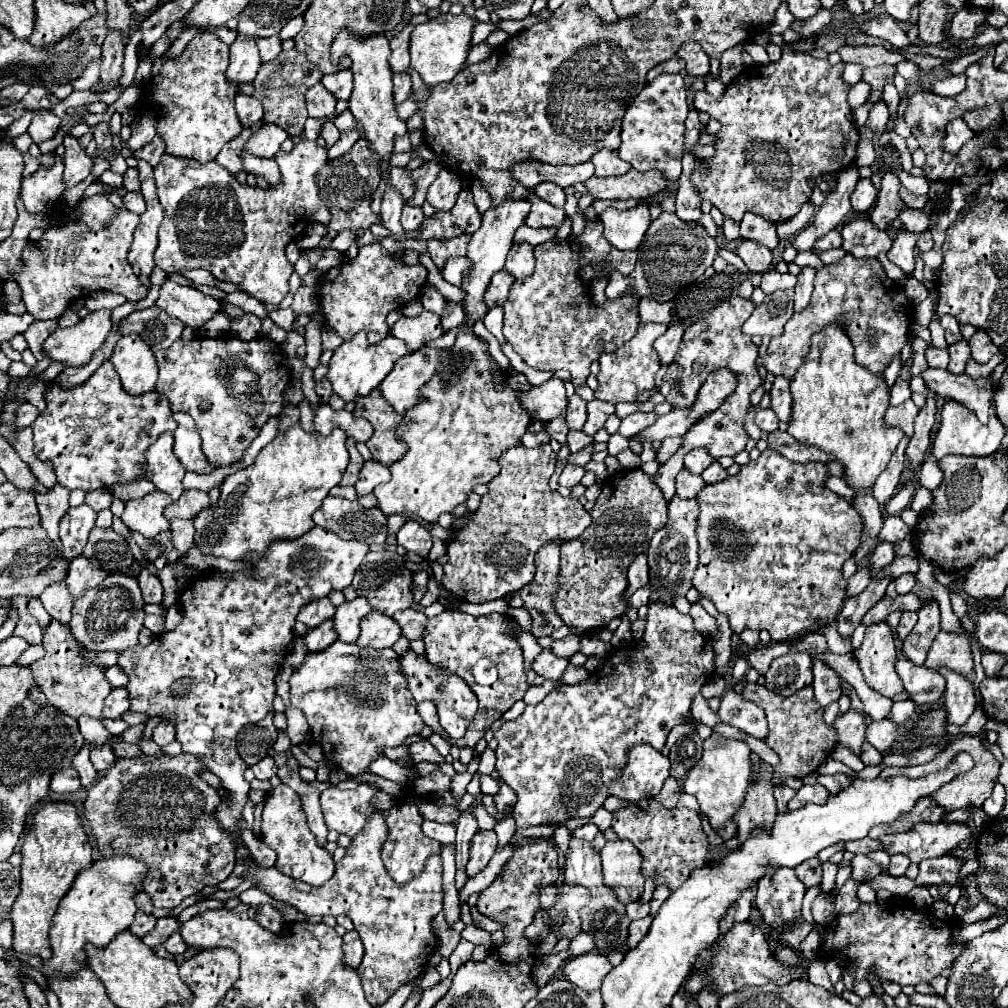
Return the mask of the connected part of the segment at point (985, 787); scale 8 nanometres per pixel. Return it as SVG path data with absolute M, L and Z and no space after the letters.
M962 737L962 739L956 739L956 741L952 741L952 743L950 743L950 745L948 745L948 747L946 747L946 749L944 749L934 761L930 761L930 763L916 765L916 767L888 767L880 773L879 777L885 779L890 776L904 775L904 777L910 777L910 779L918 779L918 777L924 777L926 773L938 773L938 771L950 767L952 759L954 759L958 753L962 753L962 751L966 751L968 755L972 755L972 759L974 759L974 767L972 767L970 771L960 773L960 775L958 775L956 779L952 779L950 783L944 783L934 795L930 795L930 799L932 799L938 807L946 809L946 811L964 809L964 807L968 807L968 805L976 805L976 807L980 807L980 805L984 803L984 799L988 799L990 793L992 793L992 783L994 783L996 777L998 777L1000 763L994 759L994 755L984 747L982 739L978 739L978 737Z

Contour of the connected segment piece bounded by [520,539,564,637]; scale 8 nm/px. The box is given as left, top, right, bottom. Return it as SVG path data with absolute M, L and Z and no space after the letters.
M552 539L550 543L544 543L534 559L536 573L532 583L524 585L520 589L520 597L524 599L524 607L530 611L534 625L532 635L552 635L560 627L564 627L564 621L560 615L556 615L554 609L554 597L558 593L558 573L560 573L560 543L558 539Z

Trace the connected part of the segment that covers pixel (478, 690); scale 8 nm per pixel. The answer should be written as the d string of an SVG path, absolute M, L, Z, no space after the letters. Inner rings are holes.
M442 611L440 615L432 617L428 623L428 633L426 633L426 659L438 667L438 669L448 669L450 673L458 675L460 679L464 679L468 683L468 687L474 691L474 695L478 697L478 713L476 719L470 723L466 735L462 739L452 739L452 745L466 745L472 749L472 745L476 745L484 733L490 729L490 725L494 721L498 721L518 699L524 697L528 683L526 683L526 675L524 675L524 659L522 659L522 647L518 645L518 631L516 627L520 627L516 623L516 619L510 619L508 615L502 613L490 613L490 615L482 615L482 617L474 617L468 615L464 611ZM488 657L496 663L498 667L498 681L494 685L478 685L472 677L472 667L476 665L478 659Z

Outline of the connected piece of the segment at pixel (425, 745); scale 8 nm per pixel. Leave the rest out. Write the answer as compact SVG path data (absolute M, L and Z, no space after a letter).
M418 741L418 743L410 745L410 753L412 753L414 763L420 763L420 761L430 761L430 763L438 763L438 765L444 763L444 757L436 751L436 747L430 741Z

